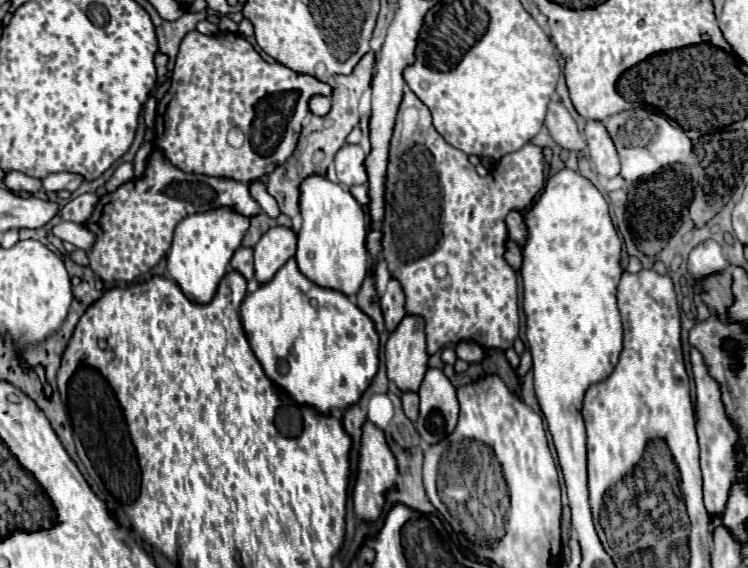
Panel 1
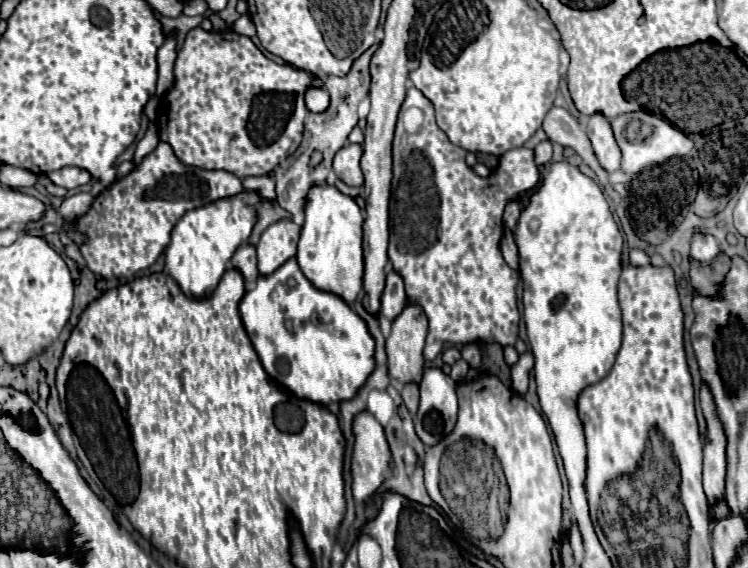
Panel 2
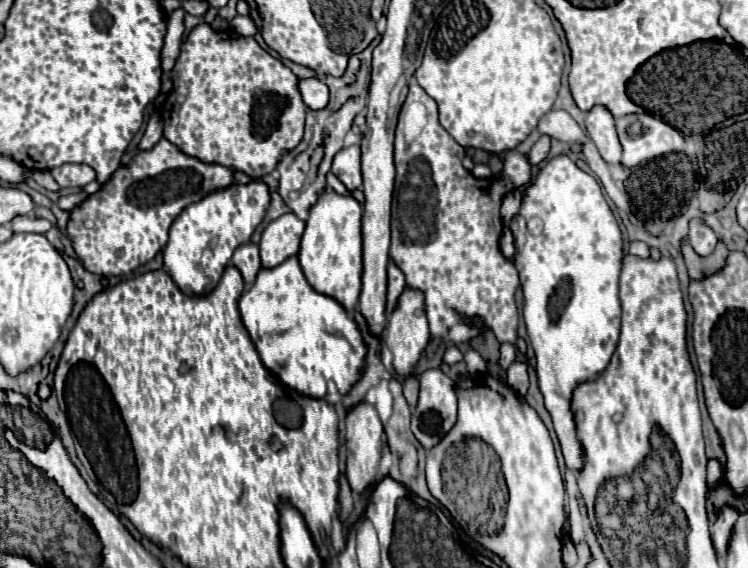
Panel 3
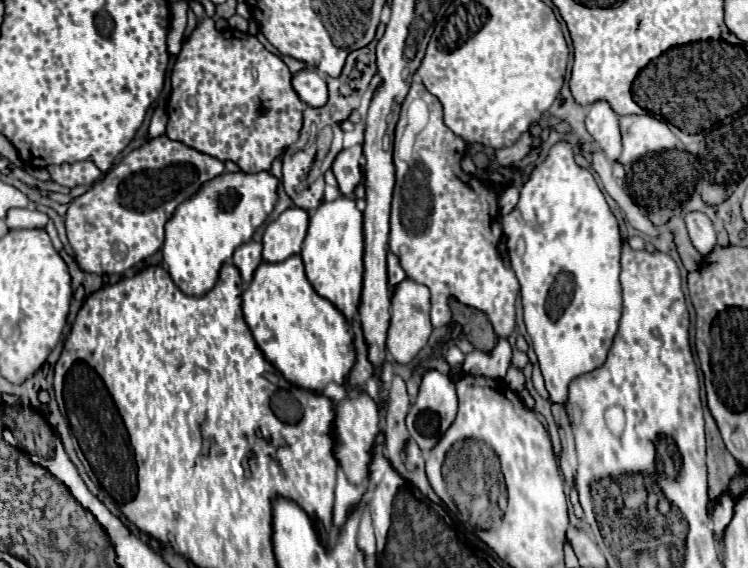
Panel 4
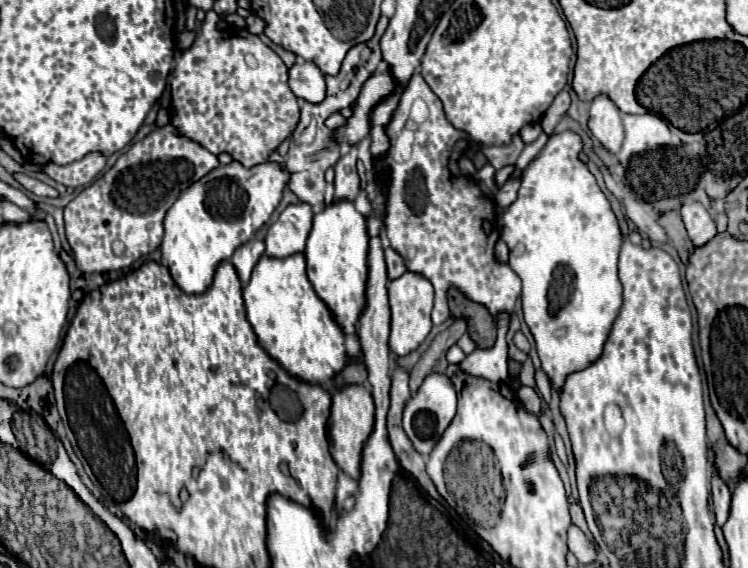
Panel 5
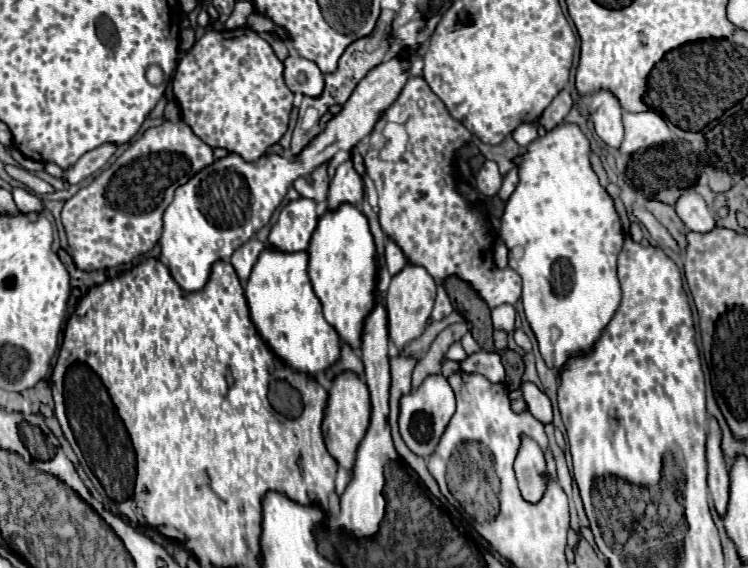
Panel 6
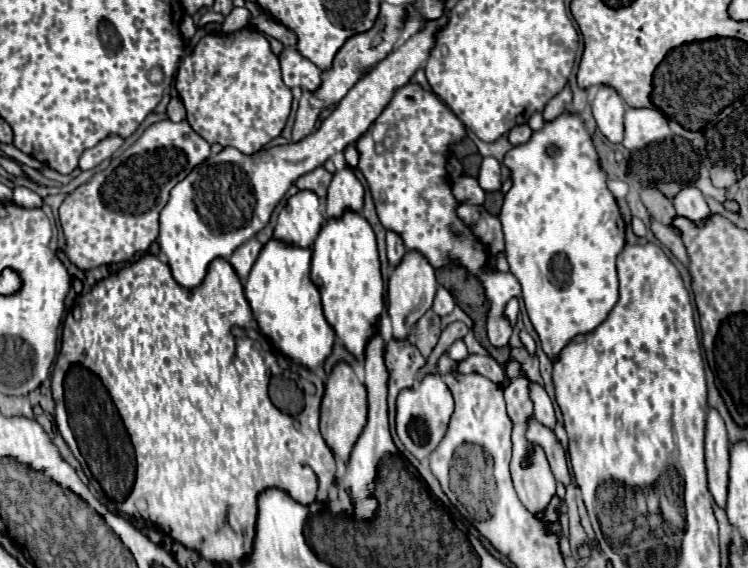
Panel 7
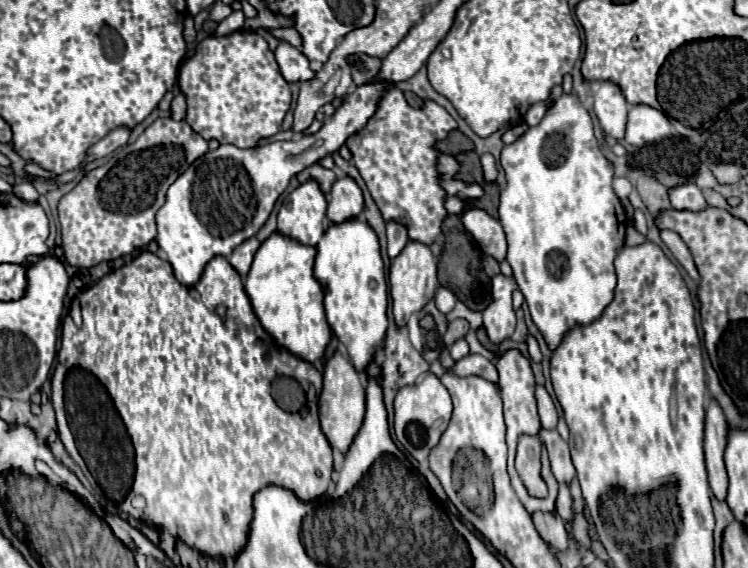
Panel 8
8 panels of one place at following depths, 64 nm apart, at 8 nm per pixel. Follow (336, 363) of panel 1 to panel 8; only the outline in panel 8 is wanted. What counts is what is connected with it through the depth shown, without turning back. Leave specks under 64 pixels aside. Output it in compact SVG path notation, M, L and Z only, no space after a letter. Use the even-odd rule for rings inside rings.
M274 232L256 252L252 270L248 272L244 284L262 328L282 348L310 364L324 356L324 350L332 338L322 306L324 292L312 274L314 256L316 250L312 246L304 246L292 238Z

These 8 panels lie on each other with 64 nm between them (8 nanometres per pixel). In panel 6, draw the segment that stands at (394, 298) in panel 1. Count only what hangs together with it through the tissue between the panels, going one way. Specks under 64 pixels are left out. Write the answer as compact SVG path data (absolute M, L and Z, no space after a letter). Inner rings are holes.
M392 240L386 244L386 252L384 252L384 256L386 256L386 266L388 266L390 276L398 274L398 272L406 266L406 258L404 258L402 250L400 250Z

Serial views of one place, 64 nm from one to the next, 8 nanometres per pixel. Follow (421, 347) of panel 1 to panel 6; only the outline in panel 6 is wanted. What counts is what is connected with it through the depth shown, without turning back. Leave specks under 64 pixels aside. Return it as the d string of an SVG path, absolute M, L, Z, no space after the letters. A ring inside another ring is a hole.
M406 264L402 272L392 276L392 282L390 282L390 288L386 294L386 310L388 310L390 340L394 342L394 346L400 352L408 346L408 342L420 338L424 334L424 330L428 328L434 298L436 298L436 284L432 282L432 276L424 268Z

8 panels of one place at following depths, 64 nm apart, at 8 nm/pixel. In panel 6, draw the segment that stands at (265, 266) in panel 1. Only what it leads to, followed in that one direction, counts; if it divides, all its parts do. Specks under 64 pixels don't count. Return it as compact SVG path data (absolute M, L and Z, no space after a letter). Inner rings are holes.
M298 198L294 202L288 202L280 212L278 222L270 230L268 246L280 252L306 250L316 222L316 204L312 200Z

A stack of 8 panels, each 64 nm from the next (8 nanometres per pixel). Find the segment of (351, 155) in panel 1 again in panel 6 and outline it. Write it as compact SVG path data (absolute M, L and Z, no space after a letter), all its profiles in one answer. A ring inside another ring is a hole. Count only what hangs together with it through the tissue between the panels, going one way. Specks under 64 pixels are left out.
M348 158L346 162L342 162L336 168L336 176L330 182L328 208L336 208L336 206L340 206L344 202L356 204L358 200L362 200L362 196L364 196L362 180L360 180L358 172L352 166L352 158Z

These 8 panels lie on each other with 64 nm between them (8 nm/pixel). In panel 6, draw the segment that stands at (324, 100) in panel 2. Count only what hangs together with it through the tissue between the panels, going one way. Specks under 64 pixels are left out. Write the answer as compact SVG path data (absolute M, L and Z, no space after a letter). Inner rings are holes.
M288 56L284 62L286 86L296 94L318 98L324 92L324 74L320 68L306 58Z

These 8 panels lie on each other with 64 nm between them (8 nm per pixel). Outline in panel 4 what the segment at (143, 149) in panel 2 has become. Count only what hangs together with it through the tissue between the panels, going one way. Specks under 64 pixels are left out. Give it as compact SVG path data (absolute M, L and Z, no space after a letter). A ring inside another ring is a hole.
M156 108L152 114L152 120L150 120L150 126L148 126L148 140L162 136L166 130L166 122L168 122L166 112L162 108Z

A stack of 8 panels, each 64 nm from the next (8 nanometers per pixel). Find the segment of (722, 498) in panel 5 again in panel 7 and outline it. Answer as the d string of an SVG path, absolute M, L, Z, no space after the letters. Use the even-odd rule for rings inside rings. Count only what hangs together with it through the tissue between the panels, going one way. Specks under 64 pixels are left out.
M708 410L706 418L706 468L708 488L714 502L724 508L728 496L728 468L730 468L730 444L724 422L716 410Z

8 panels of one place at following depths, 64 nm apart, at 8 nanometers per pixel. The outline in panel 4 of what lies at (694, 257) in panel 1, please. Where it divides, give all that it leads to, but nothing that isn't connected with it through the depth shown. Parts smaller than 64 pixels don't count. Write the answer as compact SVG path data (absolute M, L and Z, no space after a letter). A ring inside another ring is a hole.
M690 212L686 214L686 228L690 234L690 240L694 248L700 254L710 254L716 246L716 230L710 222L710 218L702 212Z

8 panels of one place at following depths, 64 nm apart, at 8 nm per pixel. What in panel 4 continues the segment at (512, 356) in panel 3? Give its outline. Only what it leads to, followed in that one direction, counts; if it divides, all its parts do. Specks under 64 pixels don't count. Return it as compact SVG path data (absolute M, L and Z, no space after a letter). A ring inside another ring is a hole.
M500 340L492 352L476 352L466 354L462 368L472 376L488 376L488 378L504 378L512 360L512 348L508 340Z

